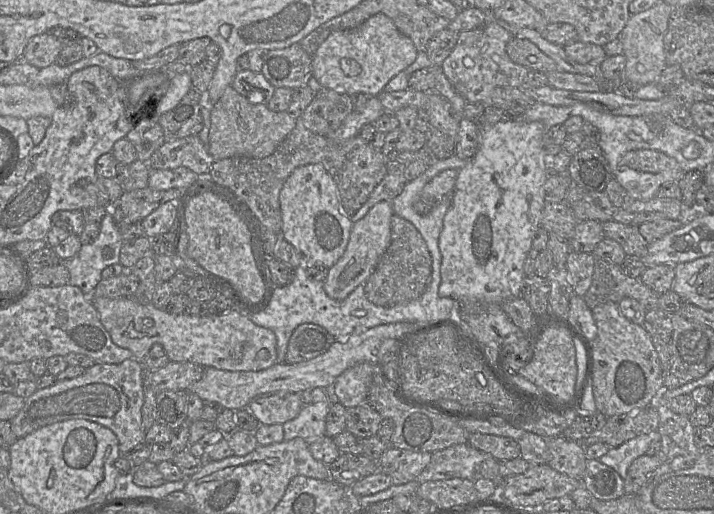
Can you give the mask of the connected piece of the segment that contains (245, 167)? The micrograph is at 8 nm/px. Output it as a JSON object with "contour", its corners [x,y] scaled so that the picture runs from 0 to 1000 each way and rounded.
{"contour":[[[422,226],[415,233],[415,247],[378,304],[329,304],[301,311],[294,337],[284,346],[321,370],[345,403],[361,444],[366,440],[387,455],[395,449],[392,372],[413,327],[431,319],[452,321],[473,364],[479,414],[485,422],[493,422],[506,405],[543,335],[541,302],[534,292],[525,292],[520,276],[501,263],[483,274],[465,272],[429,251]]]}

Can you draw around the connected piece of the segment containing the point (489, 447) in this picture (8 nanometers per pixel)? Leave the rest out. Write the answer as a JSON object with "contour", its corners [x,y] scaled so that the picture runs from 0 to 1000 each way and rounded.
{"contour":[[[658,842],[654,862],[674,879],[688,883],[697,897],[730,889],[727,864],[714,850]]]}

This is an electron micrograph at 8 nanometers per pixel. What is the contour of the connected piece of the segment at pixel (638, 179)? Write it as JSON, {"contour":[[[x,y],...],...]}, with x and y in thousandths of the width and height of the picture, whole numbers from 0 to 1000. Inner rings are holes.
{"contour":[[[881,294],[866,315],[860,346],[888,389],[910,389],[933,354],[950,352],[959,335],[951,317],[926,294]]]}

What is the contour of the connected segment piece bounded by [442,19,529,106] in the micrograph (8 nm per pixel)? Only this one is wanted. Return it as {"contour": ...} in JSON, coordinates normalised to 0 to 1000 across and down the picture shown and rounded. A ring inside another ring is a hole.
{"contour":[[[692,37],[643,66],[637,93],[619,125],[619,140],[654,200],[675,198],[683,206],[683,189],[693,171],[732,167],[741,134],[717,121],[710,107],[709,88],[716,72]]]}

